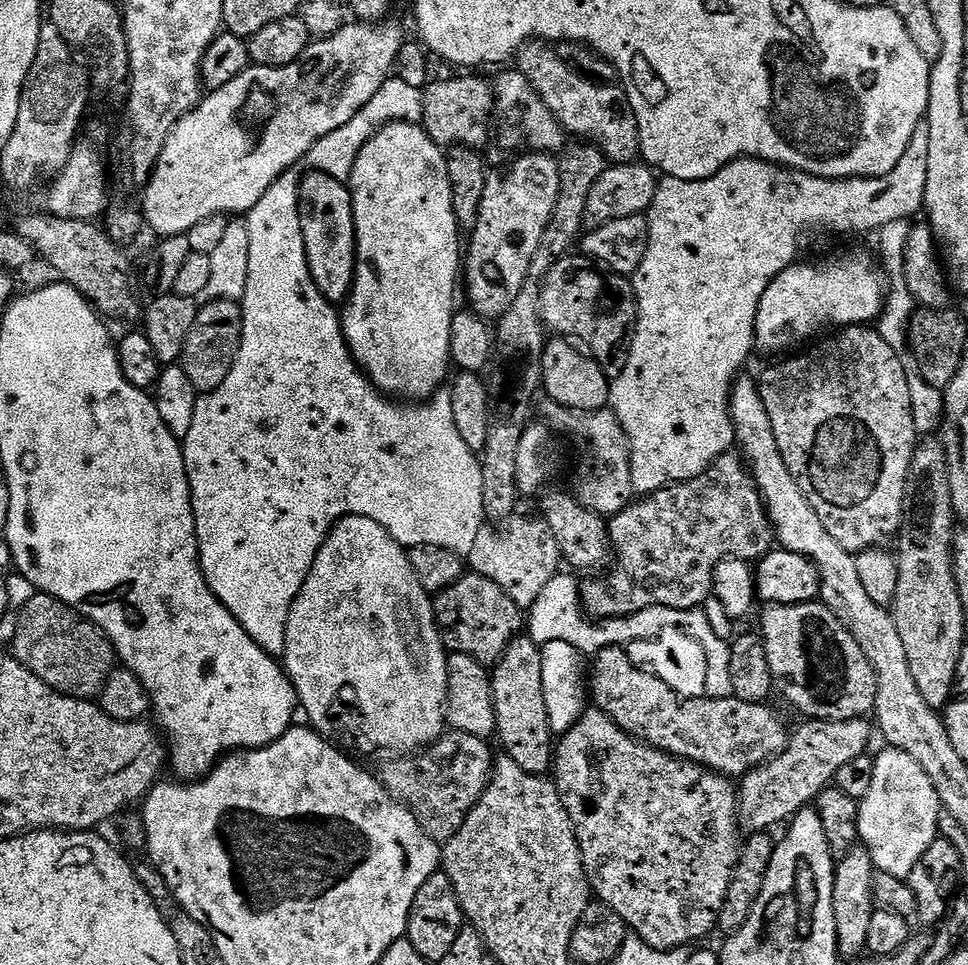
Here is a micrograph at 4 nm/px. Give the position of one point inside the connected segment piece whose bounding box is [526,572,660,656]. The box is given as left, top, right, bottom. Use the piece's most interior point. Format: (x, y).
(556, 615)

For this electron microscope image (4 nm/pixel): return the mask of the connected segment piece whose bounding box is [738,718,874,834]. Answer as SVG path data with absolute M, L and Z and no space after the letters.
M861 718L859 720L847 720L846 722L830 722L829 720L819 720L819 719L809 719L807 722L804 722L804 725L801 726L797 732L793 731L791 733L788 745L785 746L784 751L778 756L772 757L771 760L766 764L761 764L760 767L752 769L752 771L747 772L746 775L739 781L738 784L738 811L739 811L739 827L743 829L745 833L748 834L764 834L772 828L775 824L783 825L785 822L791 821L792 817L796 813L803 810L803 808L809 807L820 796L825 789L829 787L837 779L843 770L843 767L848 763L853 762L854 759L858 759L860 756L865 755L869 751L868 743L872 740L872 730L874 734L874 728L871 724L868 725L869 721L867 719Z

